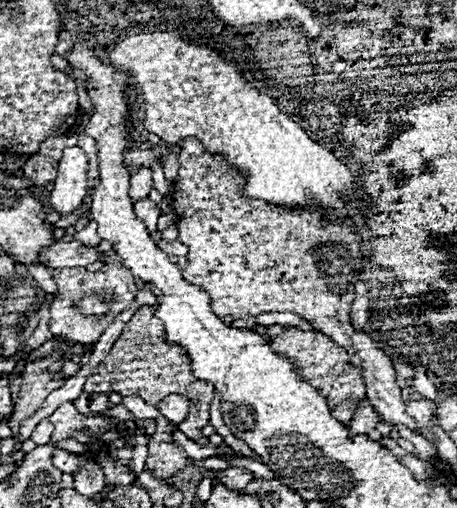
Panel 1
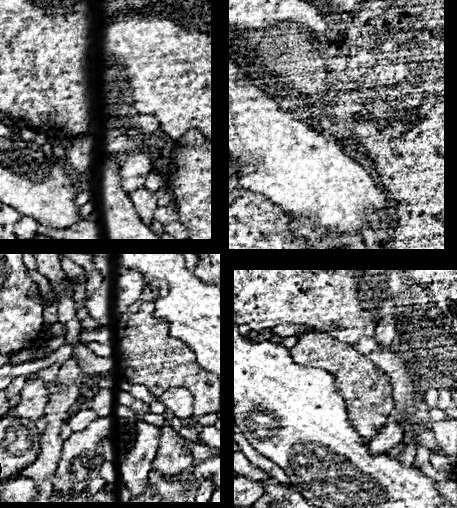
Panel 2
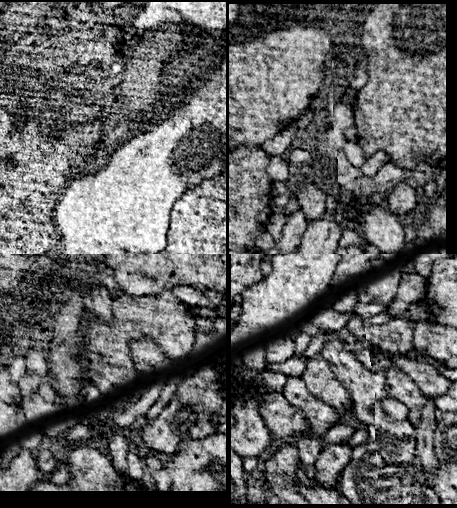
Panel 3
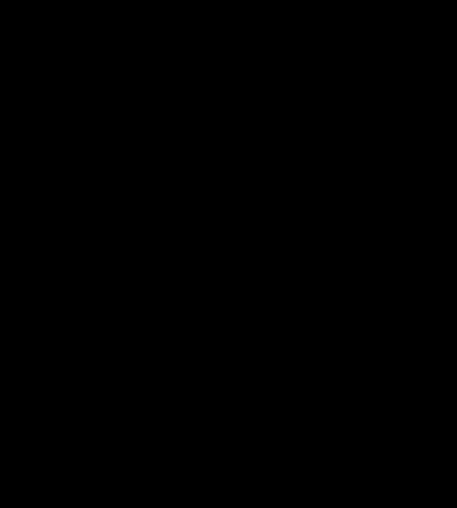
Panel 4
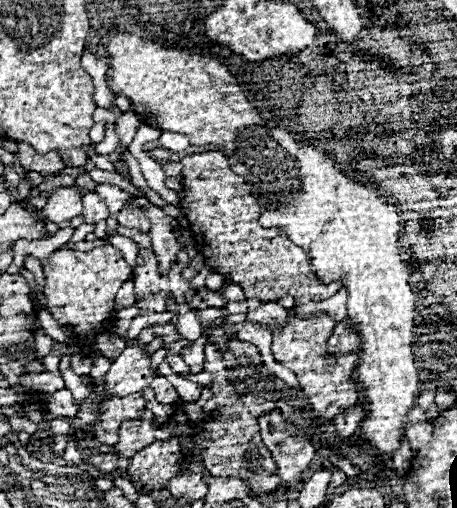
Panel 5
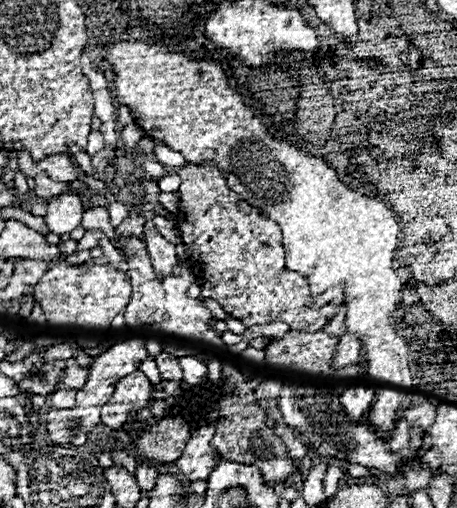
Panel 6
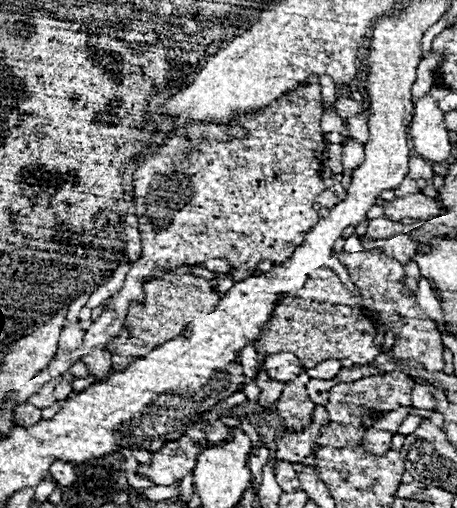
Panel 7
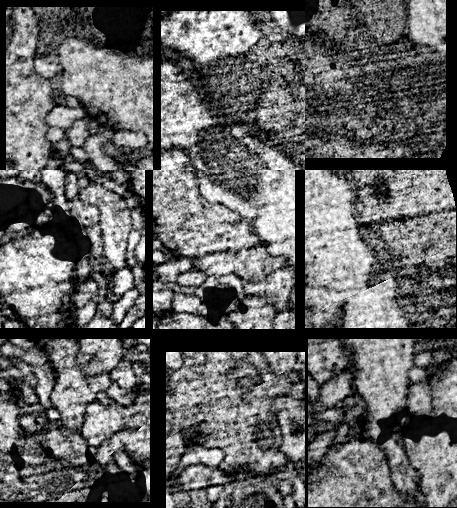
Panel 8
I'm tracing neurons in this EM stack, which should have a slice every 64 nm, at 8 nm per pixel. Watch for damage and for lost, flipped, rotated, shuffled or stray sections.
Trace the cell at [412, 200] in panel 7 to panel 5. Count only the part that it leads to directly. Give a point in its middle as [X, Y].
[16, 224]

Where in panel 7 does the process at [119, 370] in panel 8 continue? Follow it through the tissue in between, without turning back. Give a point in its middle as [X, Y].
[283, 367]

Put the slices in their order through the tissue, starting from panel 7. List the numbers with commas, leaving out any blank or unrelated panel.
7, 1, 2, 3, 6, 5, 8

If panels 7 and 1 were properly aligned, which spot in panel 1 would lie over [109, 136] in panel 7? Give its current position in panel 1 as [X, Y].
[391, 199]

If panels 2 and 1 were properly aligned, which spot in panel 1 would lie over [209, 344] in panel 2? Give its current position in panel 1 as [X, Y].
[202, 353]

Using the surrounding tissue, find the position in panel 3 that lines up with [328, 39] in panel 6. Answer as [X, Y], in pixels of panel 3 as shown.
[125, 25]

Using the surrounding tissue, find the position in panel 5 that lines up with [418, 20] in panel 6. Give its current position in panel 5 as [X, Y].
[420, 11]

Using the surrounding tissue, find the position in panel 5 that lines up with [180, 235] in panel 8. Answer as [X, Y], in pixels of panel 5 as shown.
[232, 259]

